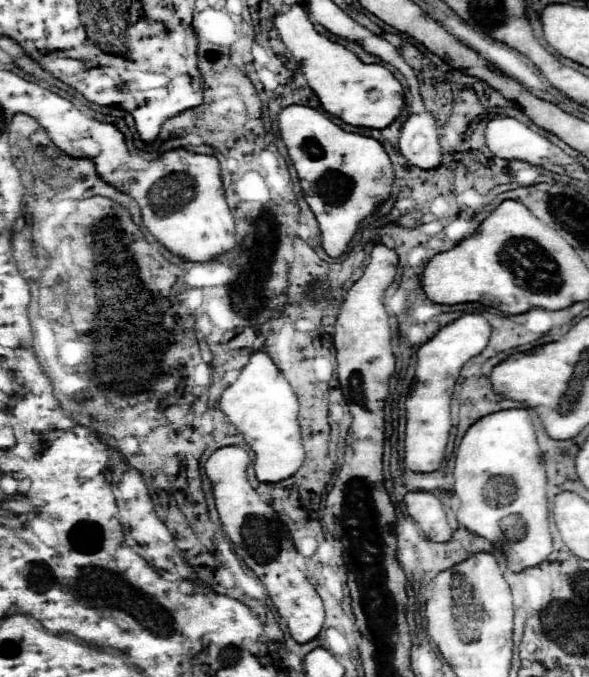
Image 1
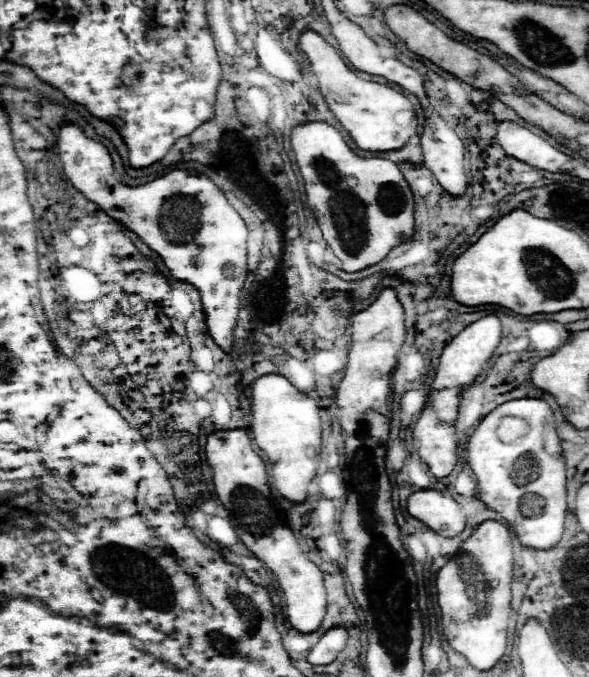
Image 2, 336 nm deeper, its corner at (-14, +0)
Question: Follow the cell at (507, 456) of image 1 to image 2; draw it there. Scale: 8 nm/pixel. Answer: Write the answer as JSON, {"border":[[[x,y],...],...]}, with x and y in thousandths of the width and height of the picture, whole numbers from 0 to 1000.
{"border":[[[871,589],[837,604],[827,616],[817,619],[806,640],[796,645],[793,681],[810,705],[810,716],[817,722],[817,740],[827,749],[840,752],[874,781],[881,799],[891,808],[935,811],[939,805],[949,802],[963,761],[963,722],[959,722],[963,705],[959,705],[959,675],[952,651],[942,637],[939,607],[925,589]]]}

